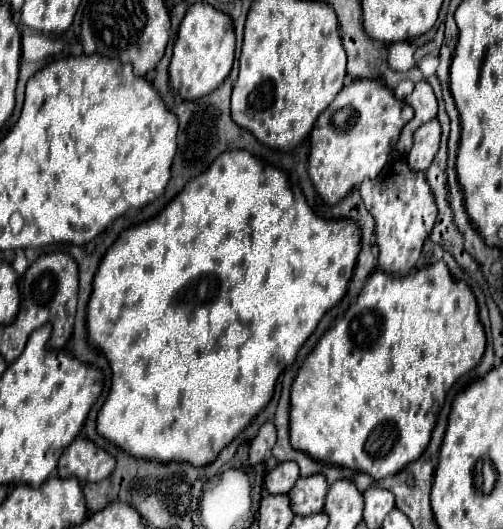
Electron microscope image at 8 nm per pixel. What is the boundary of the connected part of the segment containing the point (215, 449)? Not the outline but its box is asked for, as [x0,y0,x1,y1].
[88,150,362,466]

